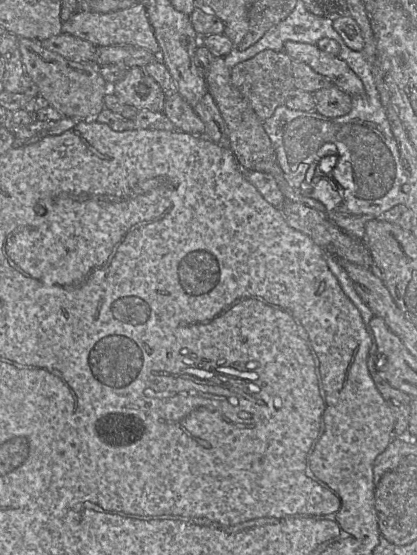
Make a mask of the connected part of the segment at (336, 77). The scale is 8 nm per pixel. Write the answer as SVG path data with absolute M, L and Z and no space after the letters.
M294 41L285 42L283 52L292 61L300 61L309 65L345 93L351 96L364 93L364 85L361 79L339 56L329 54L317 45Z

